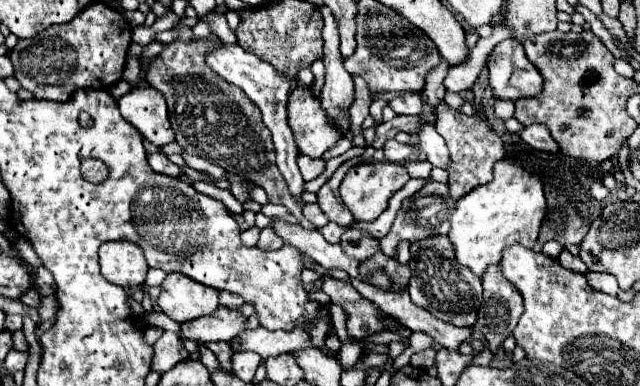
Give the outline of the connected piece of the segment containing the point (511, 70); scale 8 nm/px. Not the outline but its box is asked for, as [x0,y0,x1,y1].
[487,41,543,101]

